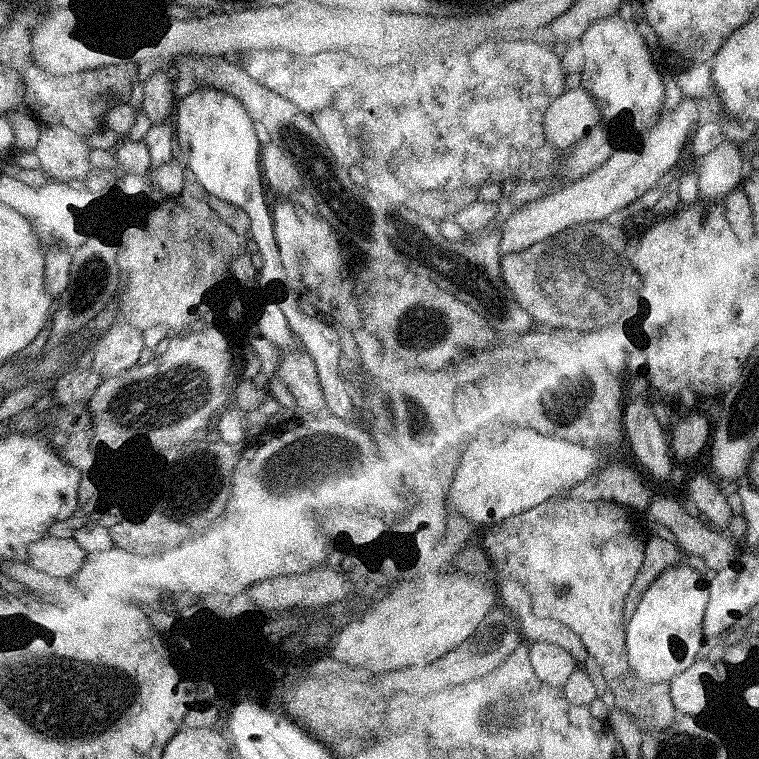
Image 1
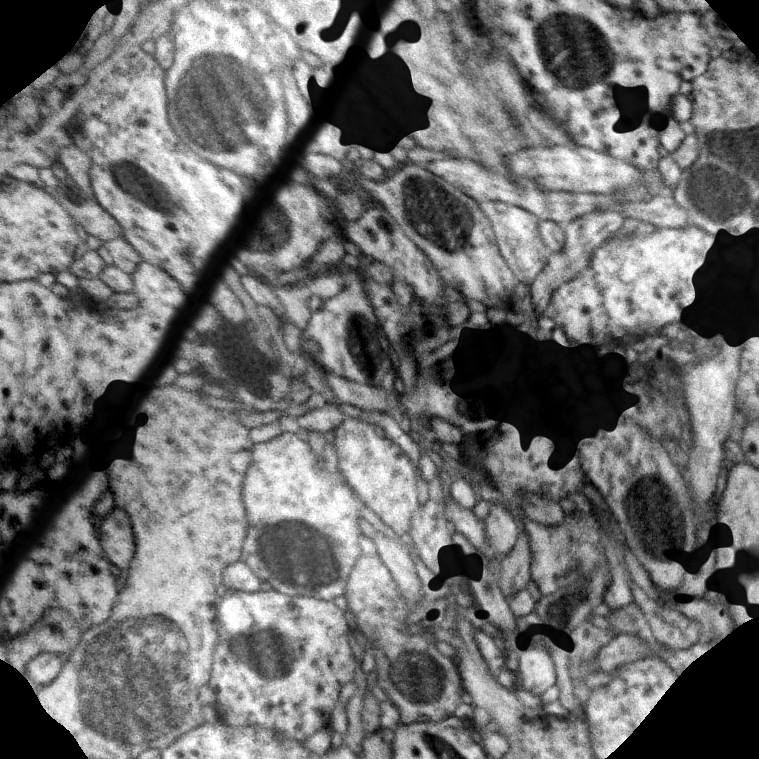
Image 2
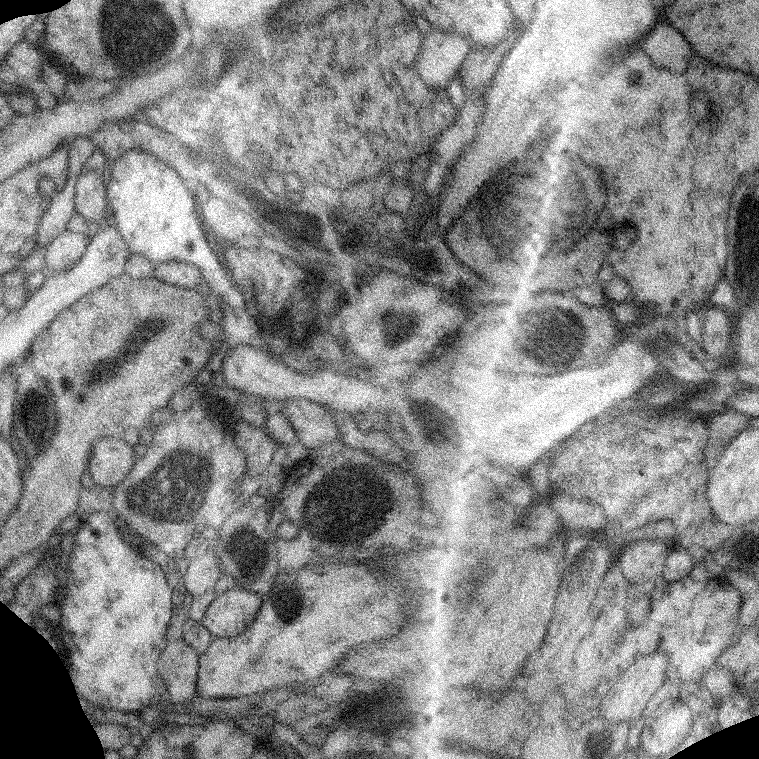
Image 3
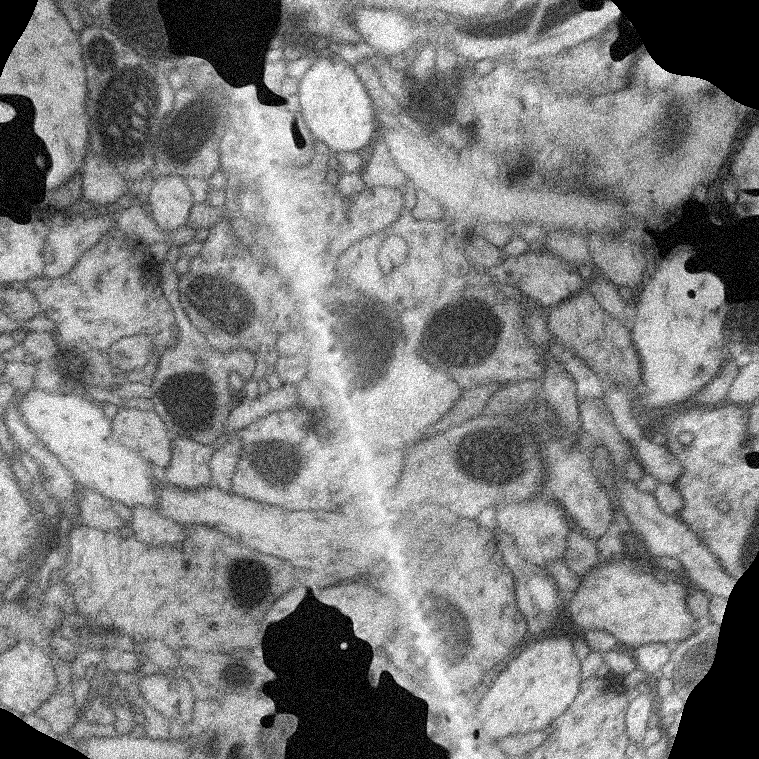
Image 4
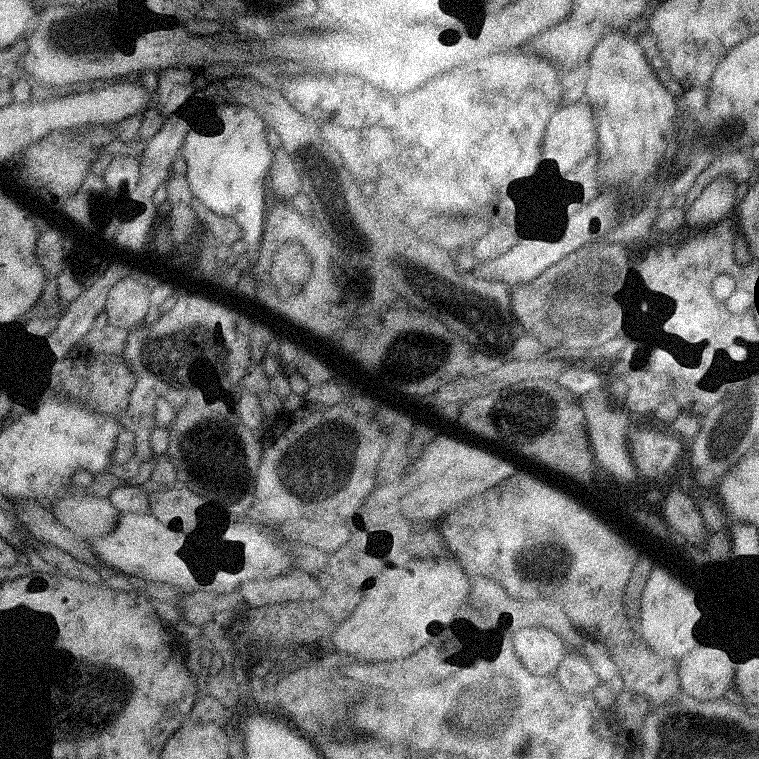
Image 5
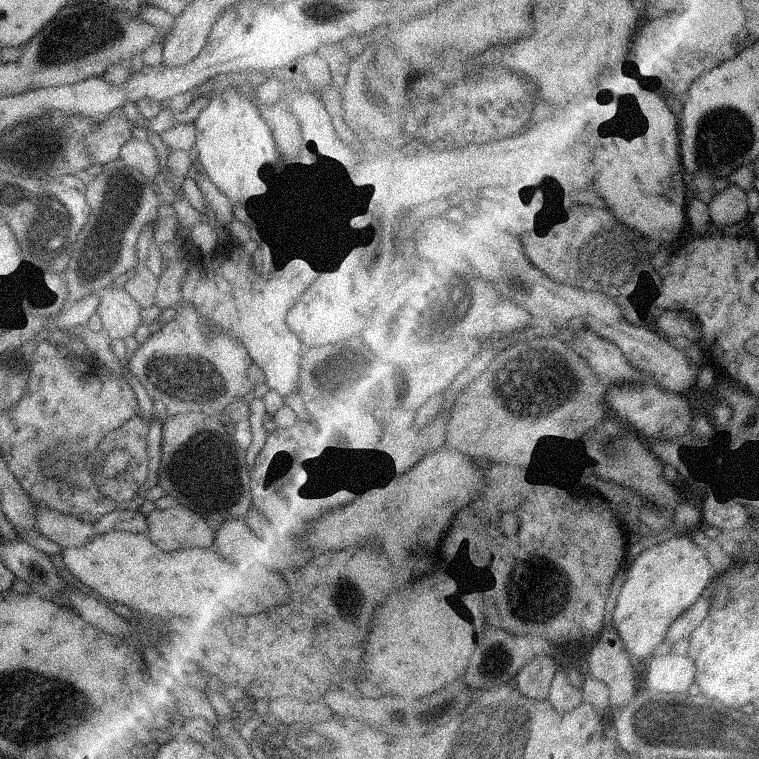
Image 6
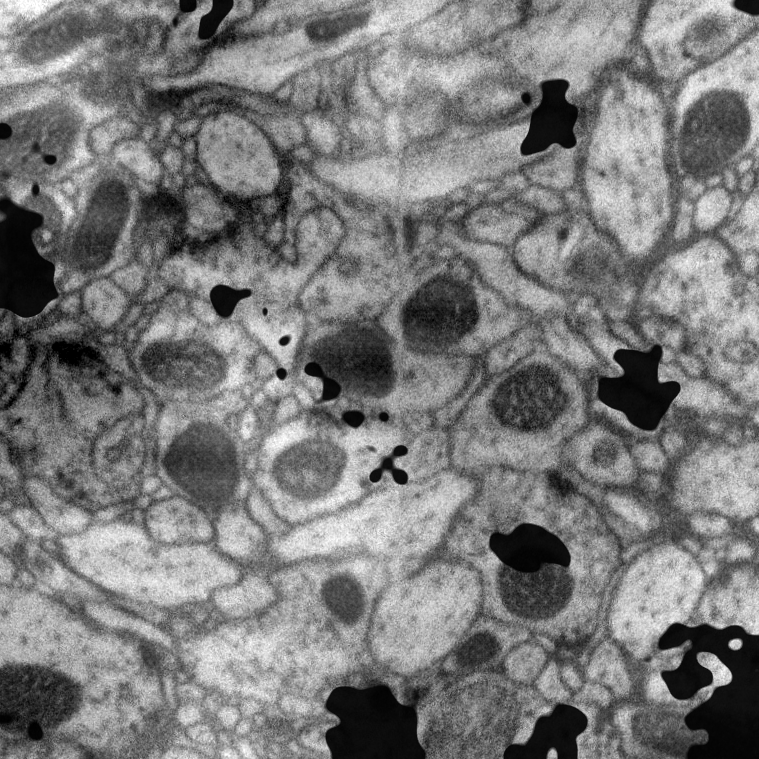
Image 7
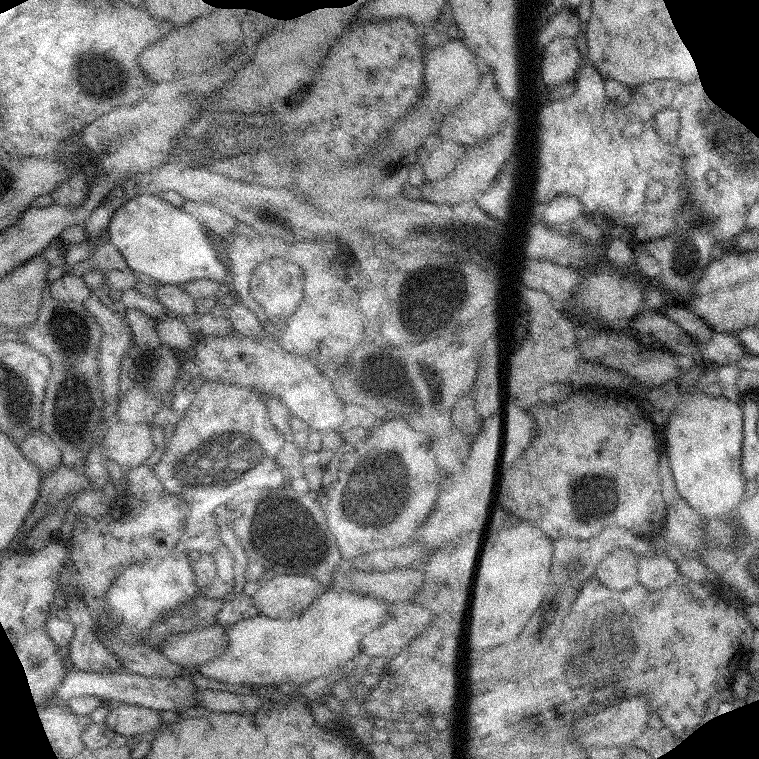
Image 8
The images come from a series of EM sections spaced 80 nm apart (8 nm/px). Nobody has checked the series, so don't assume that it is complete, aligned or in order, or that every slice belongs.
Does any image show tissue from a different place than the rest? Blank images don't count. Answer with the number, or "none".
2

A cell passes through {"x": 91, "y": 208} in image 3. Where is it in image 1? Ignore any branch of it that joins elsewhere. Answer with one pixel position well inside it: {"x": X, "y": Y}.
{"x": 158, "y": 90}

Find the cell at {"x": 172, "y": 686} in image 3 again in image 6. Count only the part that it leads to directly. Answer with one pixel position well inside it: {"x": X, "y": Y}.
{"x": 67, "y": 533}

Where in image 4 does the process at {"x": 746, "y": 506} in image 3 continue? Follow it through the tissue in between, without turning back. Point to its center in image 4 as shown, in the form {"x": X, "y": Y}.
{"x": 544, "y": 682}

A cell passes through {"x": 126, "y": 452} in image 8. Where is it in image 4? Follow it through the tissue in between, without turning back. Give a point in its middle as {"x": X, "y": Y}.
{"x": 169, "y": 204}

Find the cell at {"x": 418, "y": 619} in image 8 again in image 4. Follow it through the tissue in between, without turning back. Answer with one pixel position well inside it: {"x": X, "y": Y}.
{"x": 149, "y": 527}

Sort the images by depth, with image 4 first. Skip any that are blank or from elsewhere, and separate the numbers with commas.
4, 7, 6, 8, 5, 1, 3

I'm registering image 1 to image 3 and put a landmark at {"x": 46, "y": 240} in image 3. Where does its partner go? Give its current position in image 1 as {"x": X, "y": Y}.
{"x": 119, "y": 139}

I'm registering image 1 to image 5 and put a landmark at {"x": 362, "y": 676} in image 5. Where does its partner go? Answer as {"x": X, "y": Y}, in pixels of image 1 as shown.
{"x": 377, "y": 680}

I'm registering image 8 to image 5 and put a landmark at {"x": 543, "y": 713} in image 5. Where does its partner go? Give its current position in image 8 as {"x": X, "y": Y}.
{"x": 649, "y": 620}

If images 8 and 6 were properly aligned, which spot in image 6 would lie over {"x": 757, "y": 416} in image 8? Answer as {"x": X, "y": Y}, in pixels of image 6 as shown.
{"x": 719, "y": 582}

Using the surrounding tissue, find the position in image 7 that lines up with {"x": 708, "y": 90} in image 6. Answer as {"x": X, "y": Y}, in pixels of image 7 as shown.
{"x": 708, "y": 76}

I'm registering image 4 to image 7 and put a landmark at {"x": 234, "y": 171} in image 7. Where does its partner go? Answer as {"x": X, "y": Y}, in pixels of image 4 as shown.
{"x": 328, "y": 116}

